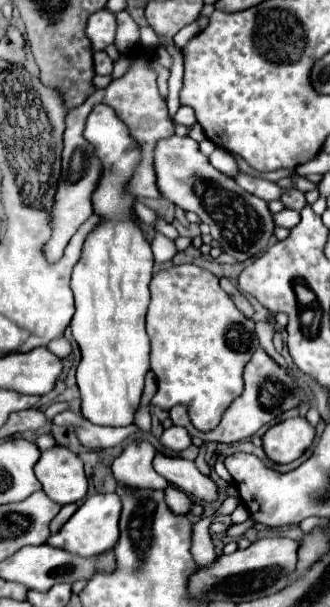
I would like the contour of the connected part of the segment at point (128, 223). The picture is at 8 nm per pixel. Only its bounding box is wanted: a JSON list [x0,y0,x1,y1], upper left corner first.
[70,105,152,427]

